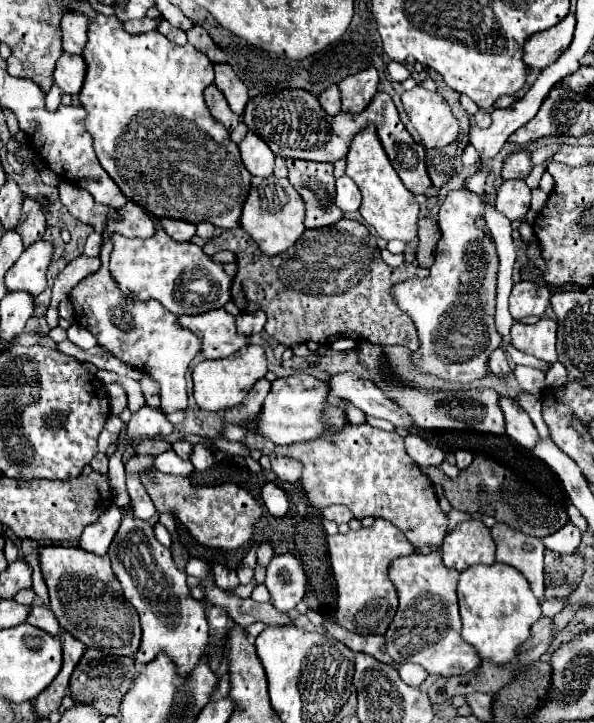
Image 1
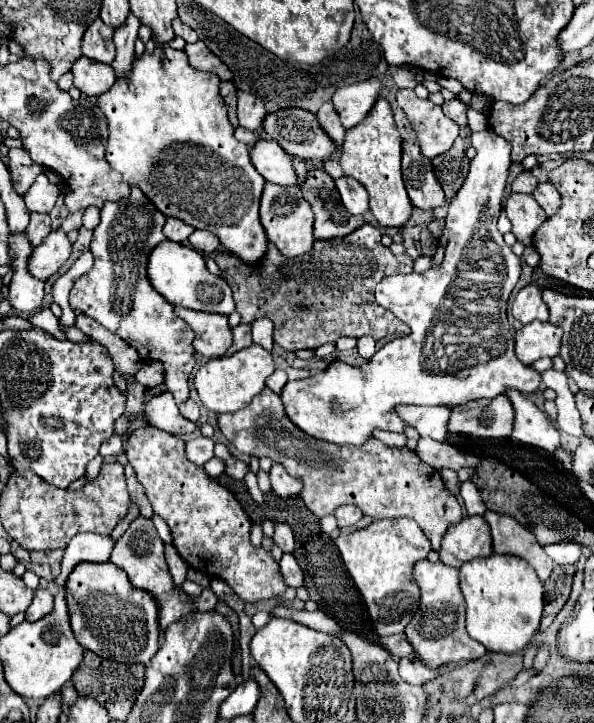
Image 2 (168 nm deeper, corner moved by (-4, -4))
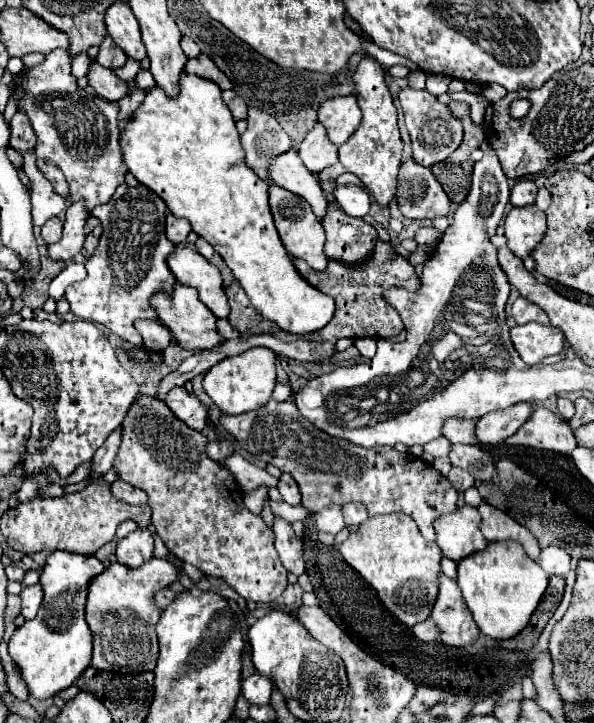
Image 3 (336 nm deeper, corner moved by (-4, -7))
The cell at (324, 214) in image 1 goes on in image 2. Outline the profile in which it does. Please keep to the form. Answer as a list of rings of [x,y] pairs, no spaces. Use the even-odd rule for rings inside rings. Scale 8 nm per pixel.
[[[308,167],[308,177],[302,183],[304,199],[312,205],[314,211],[314,237],[332,239],[352,233],[356,227],[364,225],[362,217],[354,217],[344,211],[334,179],[316,167]]]

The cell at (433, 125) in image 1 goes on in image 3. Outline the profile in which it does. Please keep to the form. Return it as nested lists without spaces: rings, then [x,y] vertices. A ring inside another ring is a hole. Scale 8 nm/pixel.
[[[404,88],[400,90],[398,96],[402,110],[404,110],[404,121],[409,136],[412,136],[412,158],[426,166],[432,168],[434,164],[446,160],[462,142],[464,130],[462,122],[450,112],[446,104],[440,104],[436,96],[432,96],[428,90],[416,90],[416,88]]]

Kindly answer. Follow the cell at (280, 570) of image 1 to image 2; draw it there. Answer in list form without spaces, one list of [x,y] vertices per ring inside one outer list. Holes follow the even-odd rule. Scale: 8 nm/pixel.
[[[282,555],[280,573],[282,573],[282,579],[284,579],[286,587],[300,589],[304,585],[304,575],[302,575],[302,569],[298,567],[294,555]]]

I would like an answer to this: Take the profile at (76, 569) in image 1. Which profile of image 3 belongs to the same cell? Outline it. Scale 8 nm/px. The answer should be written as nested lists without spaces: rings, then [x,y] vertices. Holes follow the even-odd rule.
[[[152,558],[150,562],[128,568],[124,564],[110,564],[100,576],[92,580],[86,602],[86,622],[94,634],[92,666],[106,672],[142,674],[156,668],[158,638],[156,622],[160,610],[156,610],[152,596],[168,582],[176,582],[178,566],[164,558]]]

